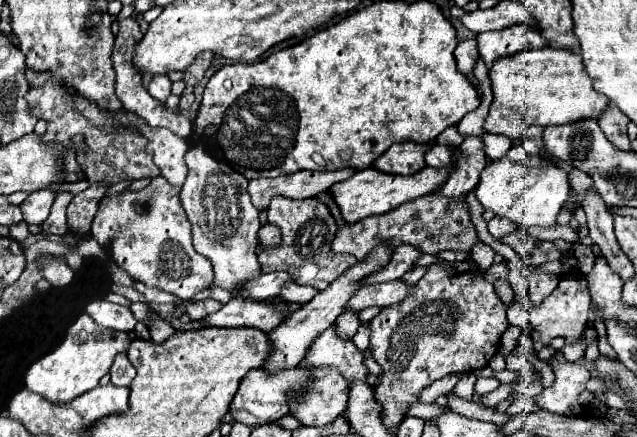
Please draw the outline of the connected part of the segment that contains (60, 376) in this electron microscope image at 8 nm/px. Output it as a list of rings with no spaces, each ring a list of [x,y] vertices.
[[[82,313],[68,328],[64,339],[50,353],[46,353],[44,357],[40,357],[36,363],[30,365],[26,373],[26,389],[32,393],[40,393],[46,401],[54,405],[72,403],[76,397],[98,385],[102,375],[108,373],[114,355],[120,351],[126,353],[128,345],[130,339],[126,337],[126,333],[104,329]]]

